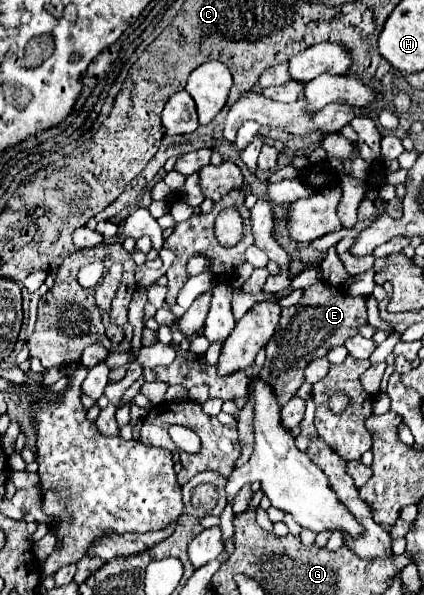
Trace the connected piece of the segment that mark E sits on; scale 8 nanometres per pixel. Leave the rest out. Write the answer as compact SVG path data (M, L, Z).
M327 282L305 288L303 298L295 306L283 308L277 330L265 346L267 360L261 368L261 378L275 388L281 404L285 404L305 382L305 366L315 358L323 358L331 348L343 346L347 338L357 334L361 324L367 324L363 296L349 296L343 290L331 288Z

